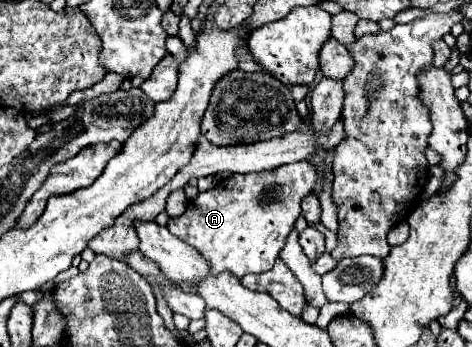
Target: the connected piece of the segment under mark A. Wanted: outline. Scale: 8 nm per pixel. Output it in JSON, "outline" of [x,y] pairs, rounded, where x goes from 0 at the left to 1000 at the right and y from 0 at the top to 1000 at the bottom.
{"outline":[[[663,470],[595,476],[561,499],[494,504],[447,550],[422,556],[383,625],[358,631],[354,660],[413,712],[447,764],[447,787],[485,781],[498,798],[561,787],[591,741],[608,677],[638,620],[638,579],[667,550],[672,487]]]}

